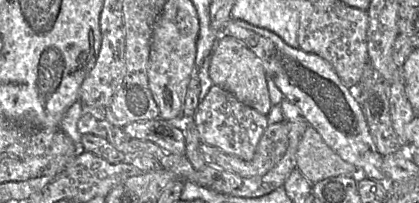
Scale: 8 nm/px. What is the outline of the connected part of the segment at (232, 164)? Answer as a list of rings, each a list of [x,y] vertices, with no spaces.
[[[288,122],[269,124],[261,136],[251,160],[243,160],[204,142],[200,151],[208,165],[222,168],[242,177],[262,176],[284,156],[288,146]]]

